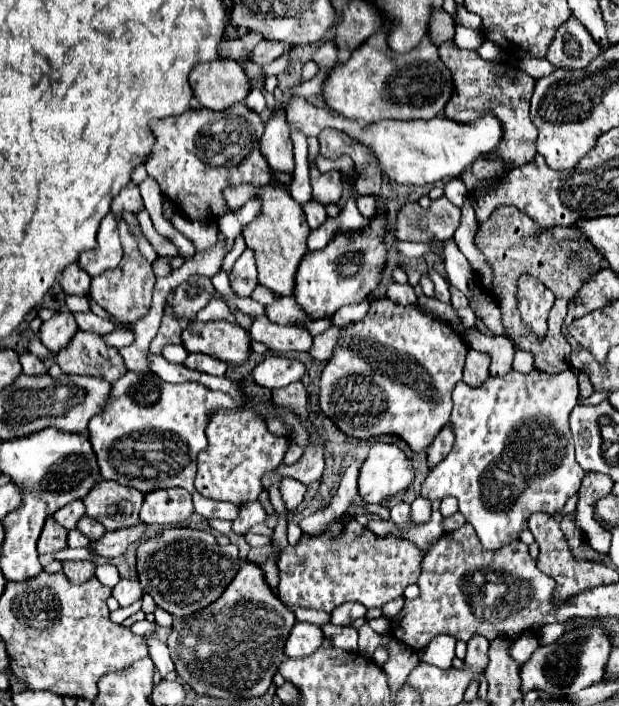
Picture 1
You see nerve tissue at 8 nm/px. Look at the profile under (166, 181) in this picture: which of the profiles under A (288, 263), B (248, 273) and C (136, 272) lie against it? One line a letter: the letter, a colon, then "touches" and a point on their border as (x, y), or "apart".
A: touches (239, 184)
B: apart
C: apart

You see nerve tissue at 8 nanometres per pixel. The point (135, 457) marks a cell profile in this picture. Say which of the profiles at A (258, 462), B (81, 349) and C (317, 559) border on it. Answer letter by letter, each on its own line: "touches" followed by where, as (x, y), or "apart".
A: touches (206, 437)
B: touches (119, 378)
C: apart

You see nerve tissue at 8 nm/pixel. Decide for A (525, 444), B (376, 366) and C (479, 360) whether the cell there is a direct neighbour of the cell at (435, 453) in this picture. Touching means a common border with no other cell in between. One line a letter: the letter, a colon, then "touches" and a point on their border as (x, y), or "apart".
A: touches (450, 449)
B: touches (436, 436)
C: apart

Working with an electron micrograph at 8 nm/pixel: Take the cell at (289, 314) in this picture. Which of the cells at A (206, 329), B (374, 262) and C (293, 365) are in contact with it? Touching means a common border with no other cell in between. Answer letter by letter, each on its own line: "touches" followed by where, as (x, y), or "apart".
A: apart
B: touches (301, 308)
C: apart

